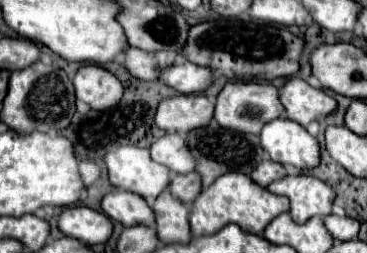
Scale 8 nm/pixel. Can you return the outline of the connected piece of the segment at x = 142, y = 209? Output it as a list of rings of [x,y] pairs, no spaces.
[[[114,189],[112,193],[104,195],[102,199],[102,211],[122,223],[124,227],[132,225],[154,225],[154,213],[146,199],[142,199],[138,193]]]

